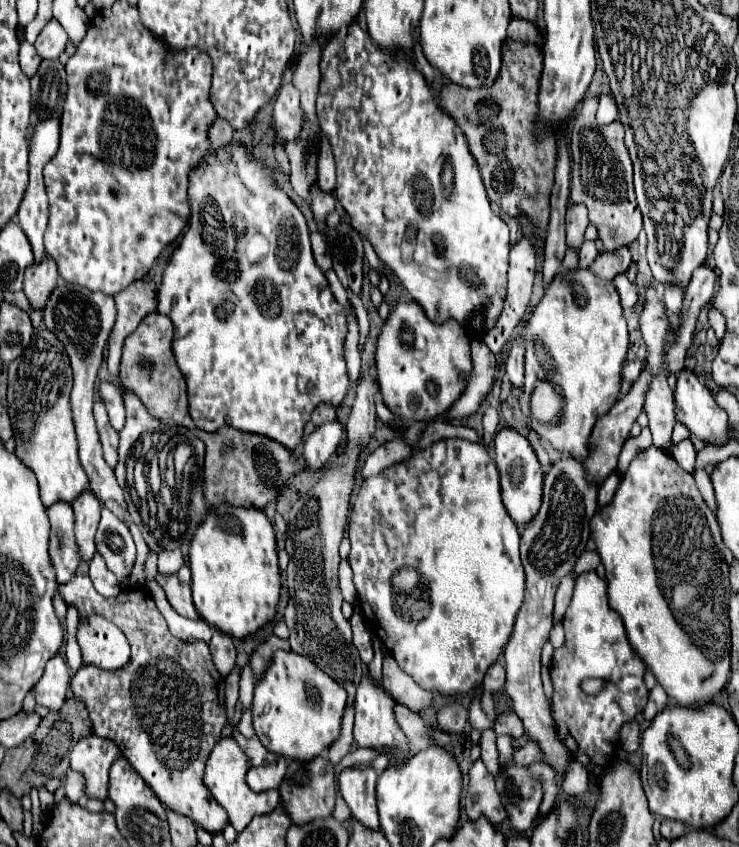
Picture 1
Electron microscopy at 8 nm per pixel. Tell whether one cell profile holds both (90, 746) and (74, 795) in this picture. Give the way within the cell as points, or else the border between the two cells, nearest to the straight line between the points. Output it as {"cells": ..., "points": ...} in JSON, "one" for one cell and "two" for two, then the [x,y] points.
{"cells":"two","points":[[70,770],[80,771],[80,774],[82,774],[82,776],[85,776],[86,795]]}

